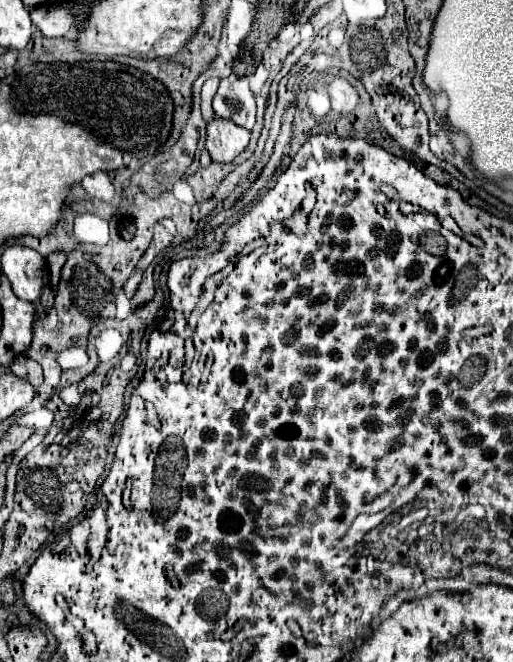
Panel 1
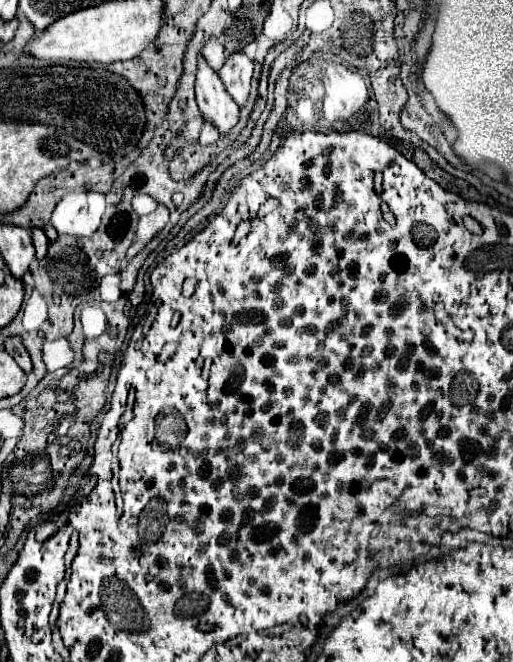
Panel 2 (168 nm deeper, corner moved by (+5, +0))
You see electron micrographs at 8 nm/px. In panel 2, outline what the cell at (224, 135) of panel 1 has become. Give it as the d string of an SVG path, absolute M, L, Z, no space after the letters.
M200 56L198 60L198 76L196 76L196 102L198 102L198 108L200 108L200 114L206 122L210 122L218 132L220 136L226 136L236 124L238 124L238 116L240 116L240 110L238 110L238 104L226 94L226 90L222 90L222 82L218 82L218 74L204 62L204 58Z

